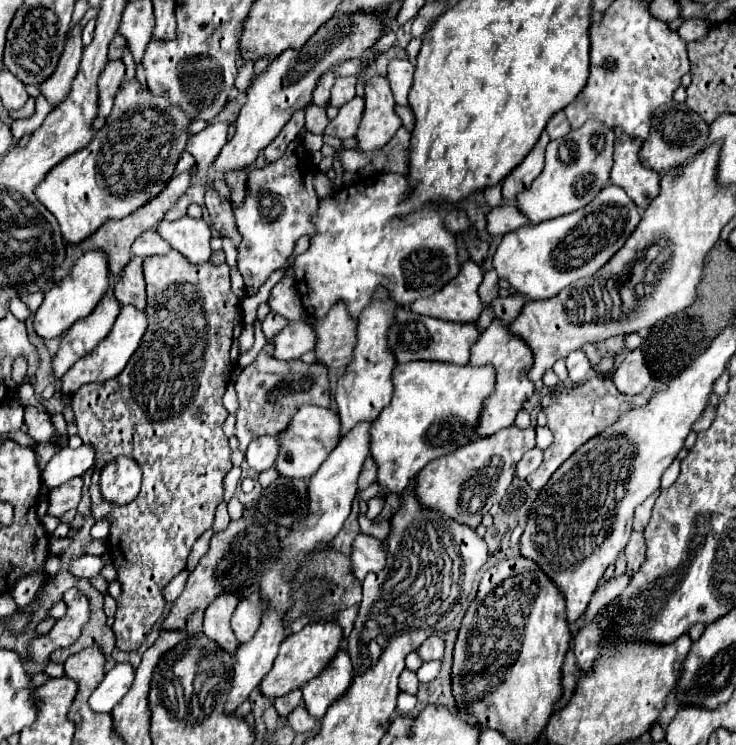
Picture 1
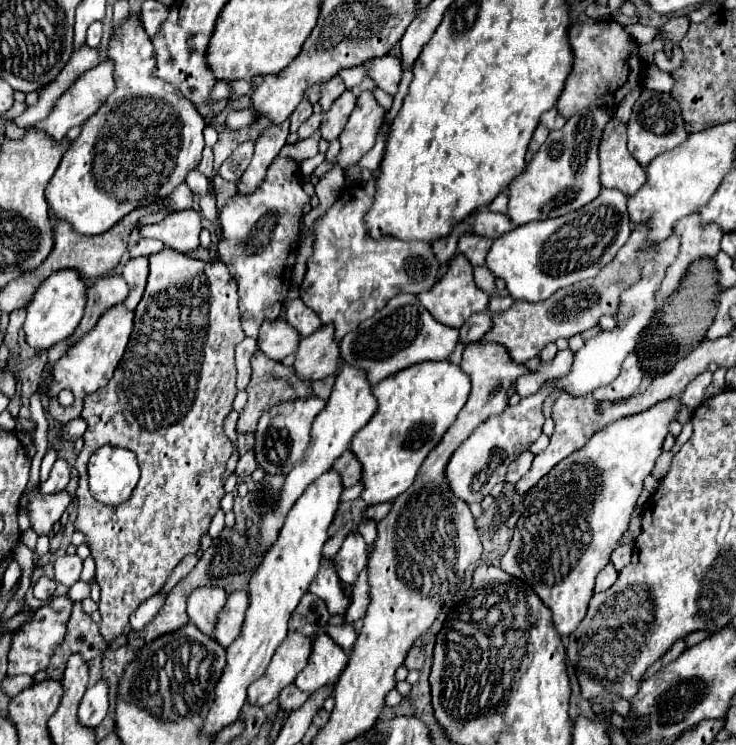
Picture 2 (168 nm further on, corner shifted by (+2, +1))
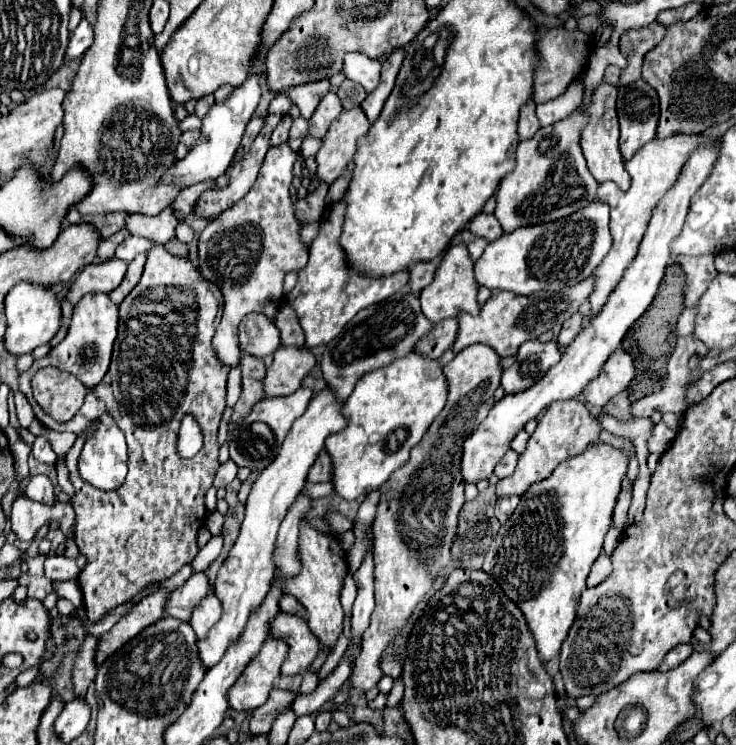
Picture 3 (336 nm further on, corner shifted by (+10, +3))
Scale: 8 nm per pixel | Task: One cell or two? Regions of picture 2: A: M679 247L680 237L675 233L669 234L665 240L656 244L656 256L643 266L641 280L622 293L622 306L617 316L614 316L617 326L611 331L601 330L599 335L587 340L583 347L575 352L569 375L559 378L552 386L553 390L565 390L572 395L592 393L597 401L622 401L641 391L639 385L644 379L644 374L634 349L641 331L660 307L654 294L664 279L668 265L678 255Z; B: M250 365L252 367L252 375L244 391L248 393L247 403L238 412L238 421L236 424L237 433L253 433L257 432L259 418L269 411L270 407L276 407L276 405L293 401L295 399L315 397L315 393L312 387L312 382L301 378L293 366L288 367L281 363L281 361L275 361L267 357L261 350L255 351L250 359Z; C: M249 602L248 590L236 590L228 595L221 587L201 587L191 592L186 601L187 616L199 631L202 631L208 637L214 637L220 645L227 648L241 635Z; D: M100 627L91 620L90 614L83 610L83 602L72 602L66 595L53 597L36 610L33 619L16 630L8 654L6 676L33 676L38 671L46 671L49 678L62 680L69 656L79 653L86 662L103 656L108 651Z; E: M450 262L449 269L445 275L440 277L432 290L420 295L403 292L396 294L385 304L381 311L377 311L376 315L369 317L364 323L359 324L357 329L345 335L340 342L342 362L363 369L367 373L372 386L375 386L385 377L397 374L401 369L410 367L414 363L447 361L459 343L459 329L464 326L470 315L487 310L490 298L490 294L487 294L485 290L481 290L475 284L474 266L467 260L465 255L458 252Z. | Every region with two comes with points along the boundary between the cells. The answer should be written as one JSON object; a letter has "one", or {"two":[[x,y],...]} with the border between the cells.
{"A":{"two":[[633,352],[622,361],[618,375],[612,381],[597,388],[592,394]]},"B":"one","C":{"two":[[228,595],[222,609],[216,615],[214,636]]},"D":{"two":[[74,602],[66,623],[64,639],[56,647],[47,666],[43,669]]},"E":{"two":[[416,295],[416,298],[437,320],[458,329]]}}

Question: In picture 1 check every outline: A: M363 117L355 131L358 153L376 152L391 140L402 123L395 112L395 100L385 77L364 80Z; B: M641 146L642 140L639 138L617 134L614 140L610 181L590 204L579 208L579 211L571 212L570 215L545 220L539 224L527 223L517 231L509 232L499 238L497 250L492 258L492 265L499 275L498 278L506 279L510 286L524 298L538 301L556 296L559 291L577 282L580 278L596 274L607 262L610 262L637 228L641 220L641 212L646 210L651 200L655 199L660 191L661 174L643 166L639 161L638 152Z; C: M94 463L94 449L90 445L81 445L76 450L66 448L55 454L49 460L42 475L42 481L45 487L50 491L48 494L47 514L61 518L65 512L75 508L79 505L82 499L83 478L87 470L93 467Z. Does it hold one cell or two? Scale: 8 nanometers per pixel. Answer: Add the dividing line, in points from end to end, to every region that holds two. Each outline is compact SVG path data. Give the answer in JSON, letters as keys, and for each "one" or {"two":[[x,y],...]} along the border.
{"A":"one","B":{"two":[[609,182],[619,185],[641,211]]},"C":{"two":[[81,477],[72,477],[50,491]]}}

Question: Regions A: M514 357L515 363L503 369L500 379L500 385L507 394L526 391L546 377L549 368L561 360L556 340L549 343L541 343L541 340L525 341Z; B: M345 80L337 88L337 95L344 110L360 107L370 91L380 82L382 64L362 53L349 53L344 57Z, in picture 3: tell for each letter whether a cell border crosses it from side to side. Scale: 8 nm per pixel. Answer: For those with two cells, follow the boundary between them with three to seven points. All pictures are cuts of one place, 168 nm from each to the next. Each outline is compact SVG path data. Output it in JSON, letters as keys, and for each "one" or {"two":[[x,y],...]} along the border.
{"A":"one","B":{"two":[[345,78],[357,83],[368,93]]}}

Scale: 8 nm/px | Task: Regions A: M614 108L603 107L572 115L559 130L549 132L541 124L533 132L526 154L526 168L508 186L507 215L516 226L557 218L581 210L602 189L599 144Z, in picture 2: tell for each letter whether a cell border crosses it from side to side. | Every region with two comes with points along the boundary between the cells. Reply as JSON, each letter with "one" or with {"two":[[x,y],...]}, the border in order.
{"A":{"two":[[549,132],[530,163],[526,166]]}}

